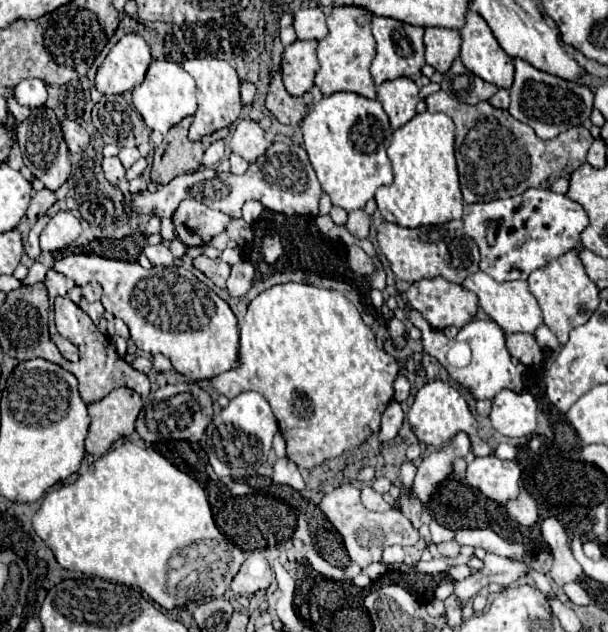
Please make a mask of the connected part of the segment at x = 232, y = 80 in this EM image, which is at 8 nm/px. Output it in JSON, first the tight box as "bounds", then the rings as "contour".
{"bounds":[182,57,242,141],"contour":[[[212,57],[190,59],[182,67],[196,79],[196,85],[198,85],[198,111],[194,113],[194,123],[190,125],[188,139],[198,141],[208,133],[214,133],[222,127],[230,127],[240,117],[240,109],[242,109],[240,79],[236,71],[226,61],[212,59]]]}

